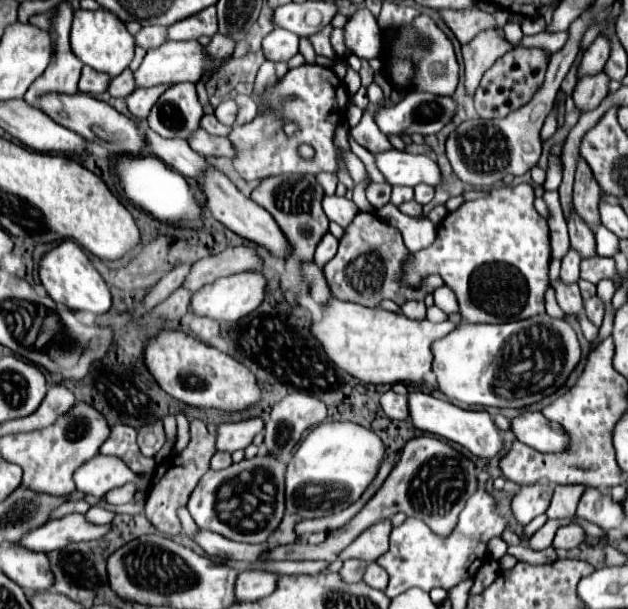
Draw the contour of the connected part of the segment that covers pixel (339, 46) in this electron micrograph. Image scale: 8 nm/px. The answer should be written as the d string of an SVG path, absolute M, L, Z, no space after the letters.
M335 28L330 36L330 42L332 44L333 49L337 52L336 54L339 56L349 56L350 53L342 53L345 51L349 51L345 45L343 29Z

